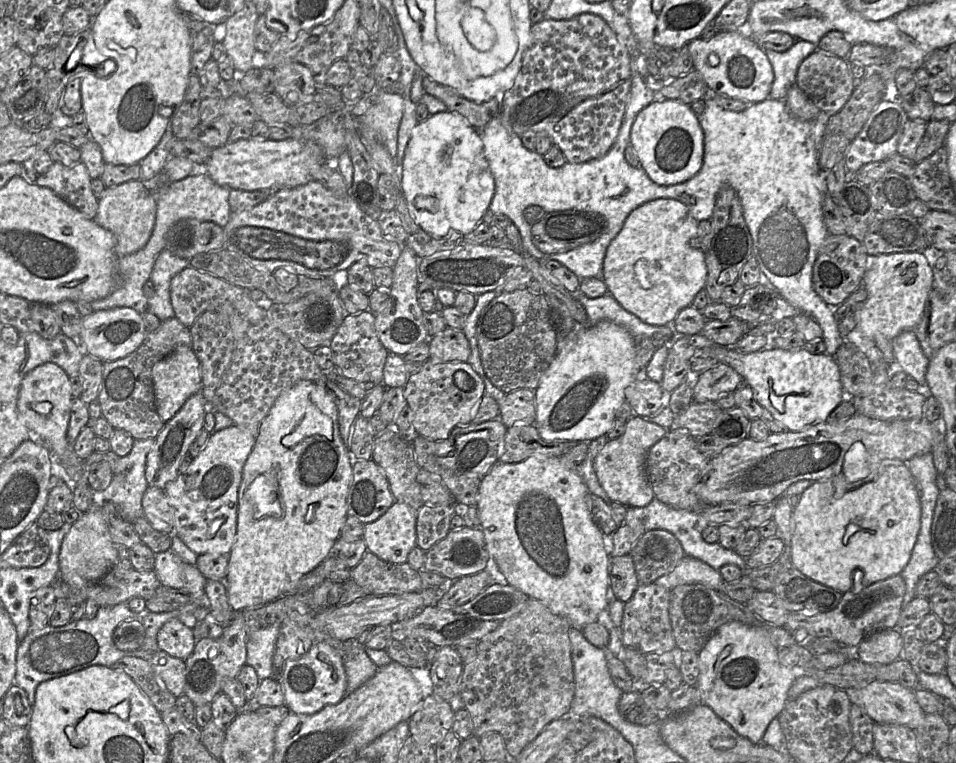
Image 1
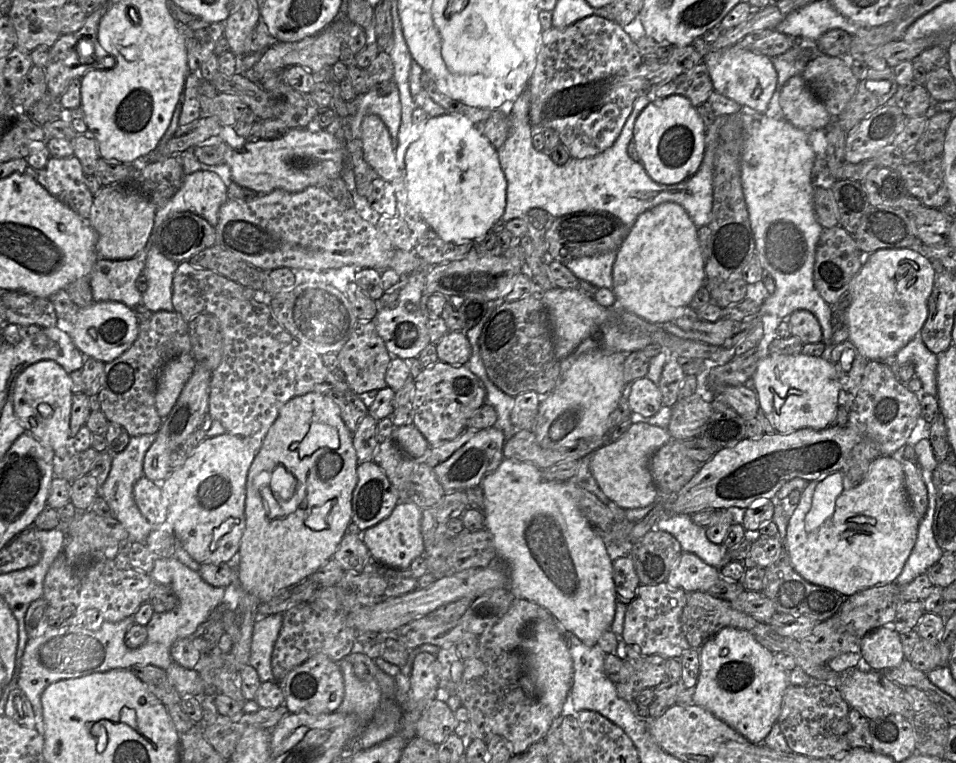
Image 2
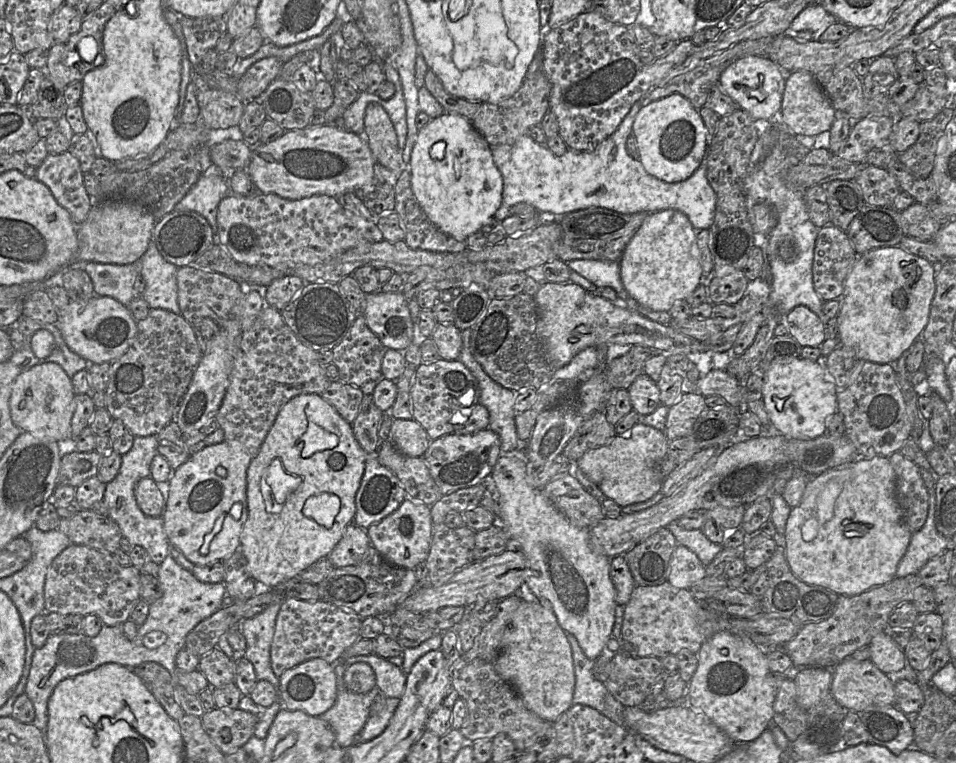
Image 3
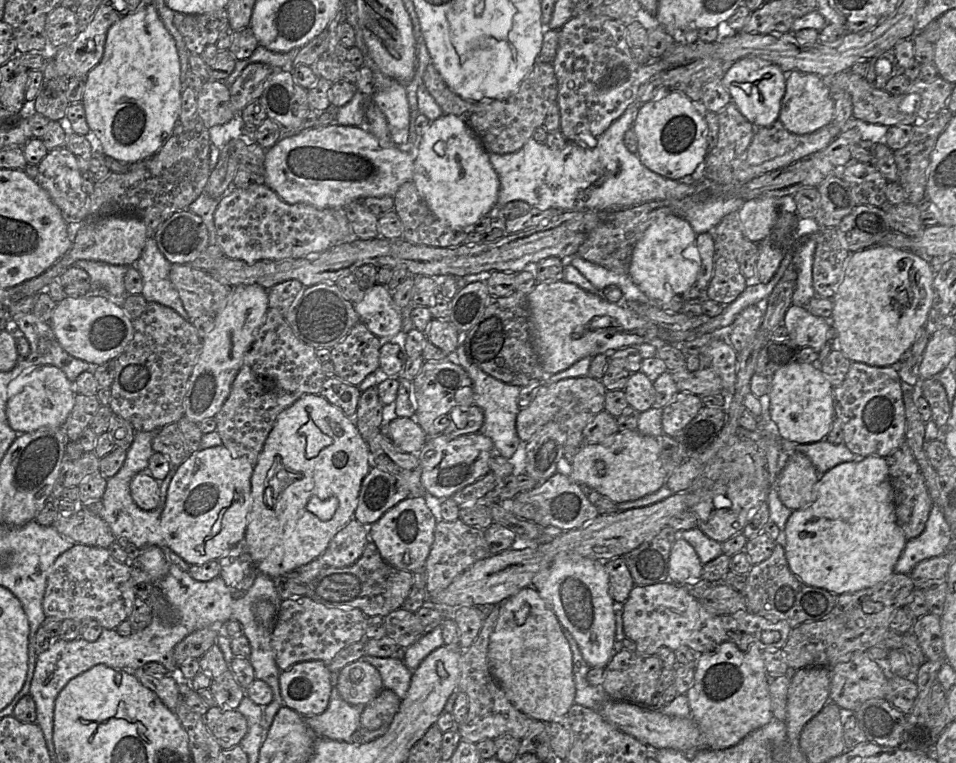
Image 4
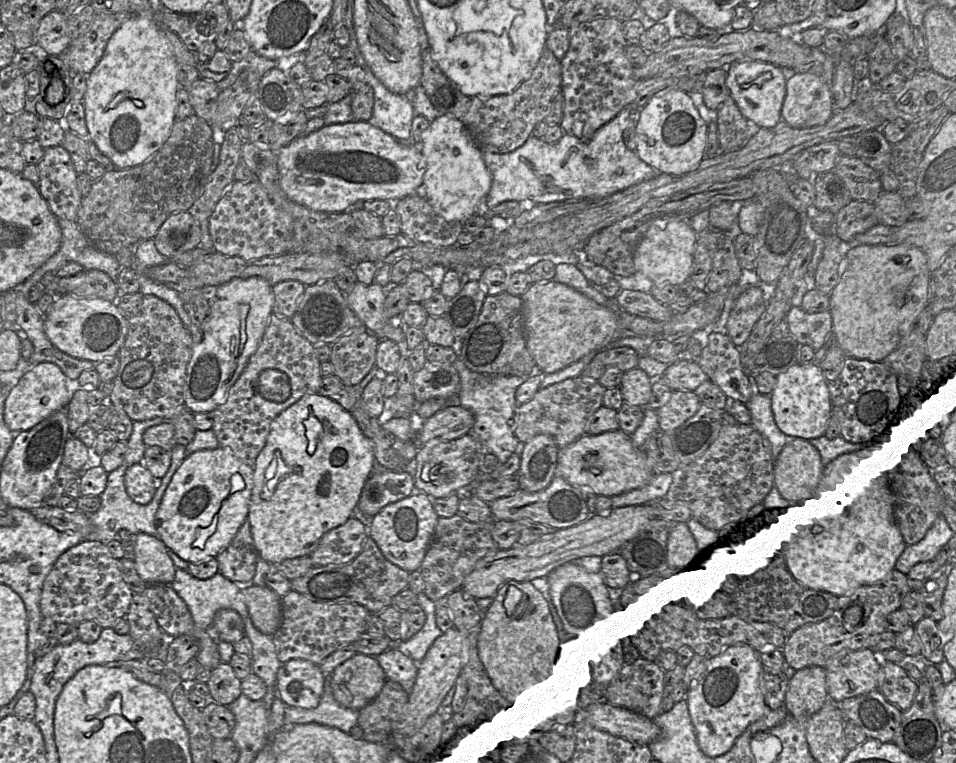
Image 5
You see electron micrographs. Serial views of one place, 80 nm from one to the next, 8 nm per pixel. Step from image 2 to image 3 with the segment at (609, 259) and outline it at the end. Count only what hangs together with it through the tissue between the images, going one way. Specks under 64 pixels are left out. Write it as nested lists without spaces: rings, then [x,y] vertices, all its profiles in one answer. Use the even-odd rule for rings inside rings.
[[[575,259],[566,263],[570,270],[586,278],[597,288],[610,287],[614,289],[628,309],[638,312],[640,315],[653,321],[669,323],[669,320],[671,320],[668,312],[653,311],[644,307],[627,293],[621,280],[618,262]]]

